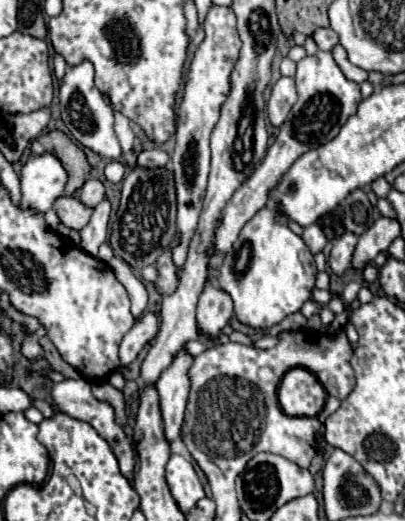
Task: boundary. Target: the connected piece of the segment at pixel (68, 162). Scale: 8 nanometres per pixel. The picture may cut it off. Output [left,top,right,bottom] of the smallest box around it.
[30,131,90,195]

